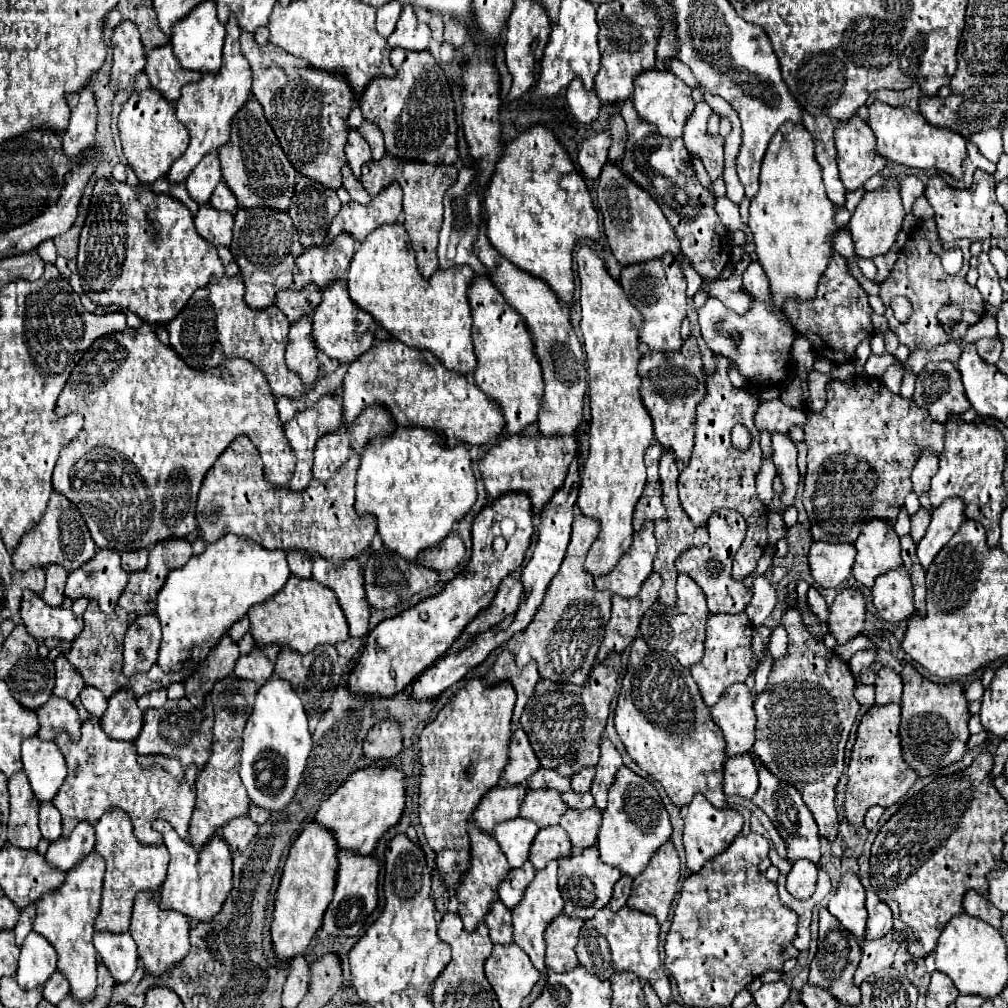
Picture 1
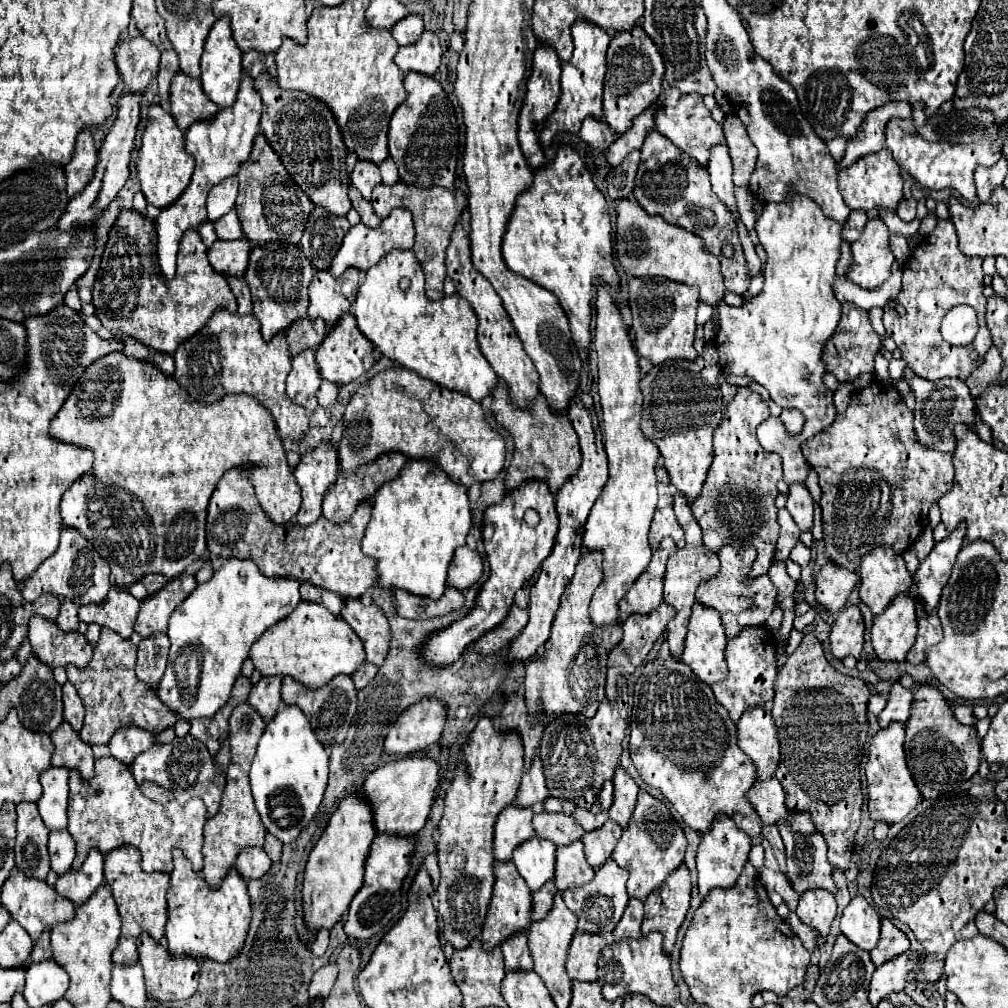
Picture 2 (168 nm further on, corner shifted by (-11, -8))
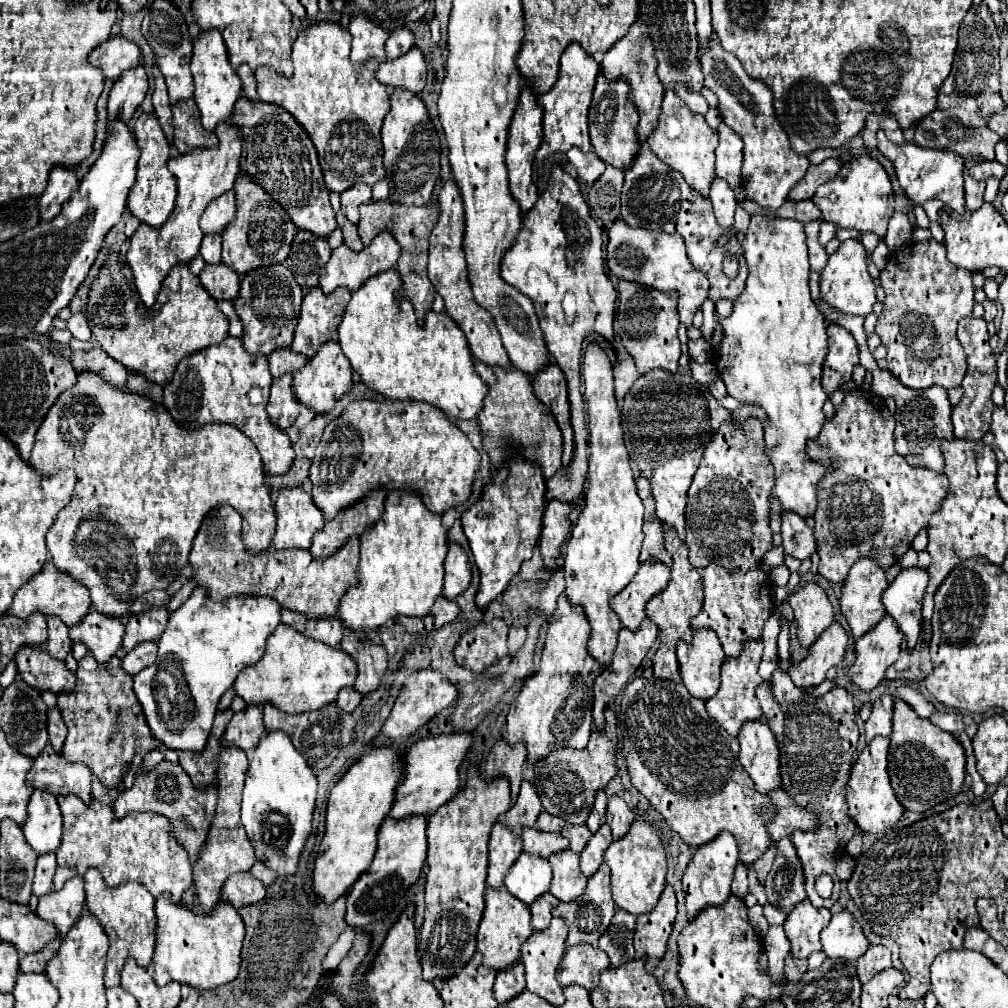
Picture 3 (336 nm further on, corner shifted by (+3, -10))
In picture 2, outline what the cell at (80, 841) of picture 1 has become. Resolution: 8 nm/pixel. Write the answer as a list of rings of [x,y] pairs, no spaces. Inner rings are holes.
[[[90,853],[80,871],[70,871],[66,877],[58,877],[54,889],[58,895],[70,899],[74,905],[82,905],[104,883],[104,857]]]

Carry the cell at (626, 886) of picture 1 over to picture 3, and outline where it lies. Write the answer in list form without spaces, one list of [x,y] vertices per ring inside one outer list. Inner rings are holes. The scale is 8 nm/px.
[[[618,909],[614,913],[608,931],[600,937],[598,947],[608,953],[612,967],[620,967],[634,959],[634,947],[632,947],[634,925],[636,925],[636,917]]]

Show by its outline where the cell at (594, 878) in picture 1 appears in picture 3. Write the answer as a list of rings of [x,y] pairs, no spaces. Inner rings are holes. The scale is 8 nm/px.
[[[600,865],[600,869],[588,879],[586,891],[576,897],[570,903],[558,903],[552,909],[554,917],[562,917],[568,925],[568,939],[566,945],[578,945],[578,943],[590,943],[596,945],[600,935],[608,929],[612,915],[616,911],[616,905],[612,903],[612,895],[610,895],[610,867],[608,865]]]

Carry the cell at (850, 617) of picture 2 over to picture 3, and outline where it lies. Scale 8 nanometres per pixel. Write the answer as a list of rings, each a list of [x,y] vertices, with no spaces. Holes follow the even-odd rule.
[[[834,621],[820,639],[810,647],[806,659],[794,665],[788,673],[796,687],[814,687],[826,679],[826,671],[834,665],[840,665],[846,653],[848,633],[844,627]]]

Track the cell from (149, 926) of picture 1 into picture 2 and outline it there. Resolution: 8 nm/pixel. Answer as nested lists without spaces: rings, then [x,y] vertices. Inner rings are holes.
[[[142,935],[138,939],[138,955],[140,965],[144,969],[144,981],[148,997],[156,1001],[184,1001],[196,993],[198,985],[198,961],[190,961],[190,957],[170,957],[168,949],[162,943],[154,943],[152,937]]]

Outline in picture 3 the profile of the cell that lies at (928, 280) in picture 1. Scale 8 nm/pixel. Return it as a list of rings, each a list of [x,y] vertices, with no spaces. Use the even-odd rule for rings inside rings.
[[[928,239],[890,253],[880,281],[886,299],[878,315],[876,333],[888,349],[888,371],[912,389],[926,389],[932,385],[952,389],[960,385],[968,361],[964,347],[960,347],[956,339],[956,327],[974,307],[972,273],[952,265],[946,259],[944,245],[936,239]]]

